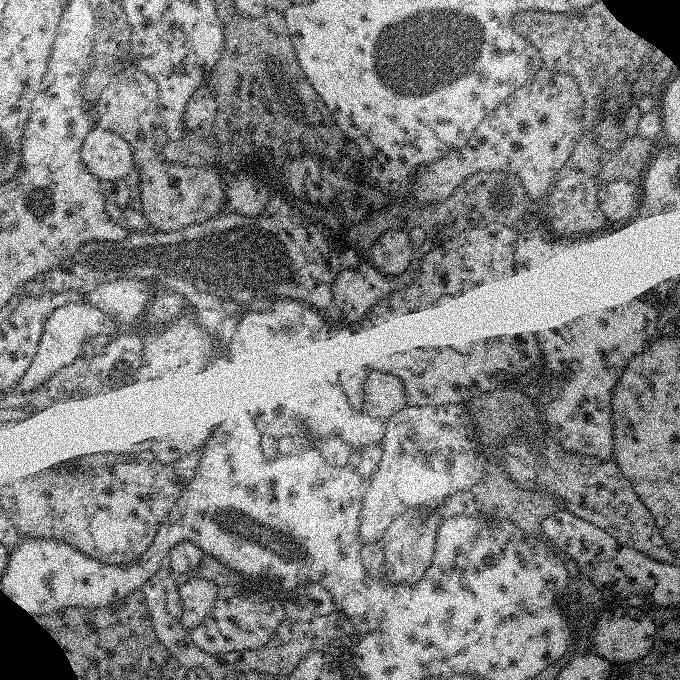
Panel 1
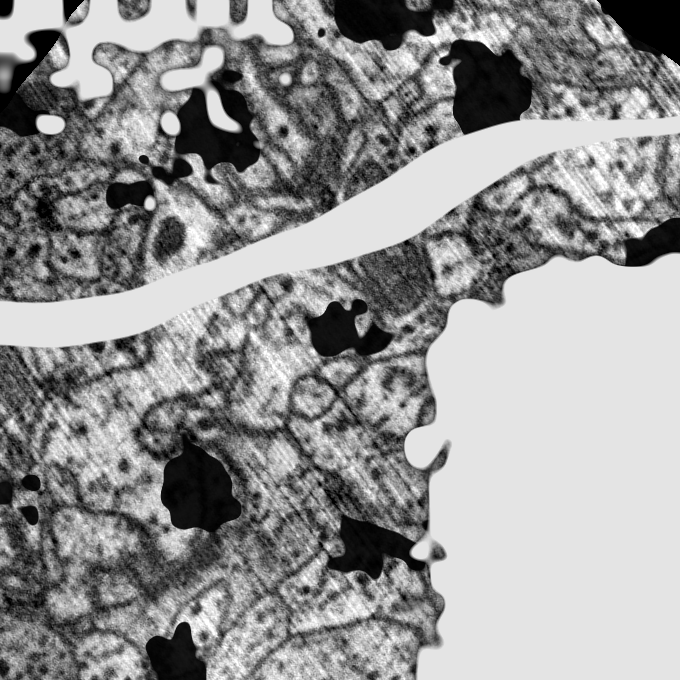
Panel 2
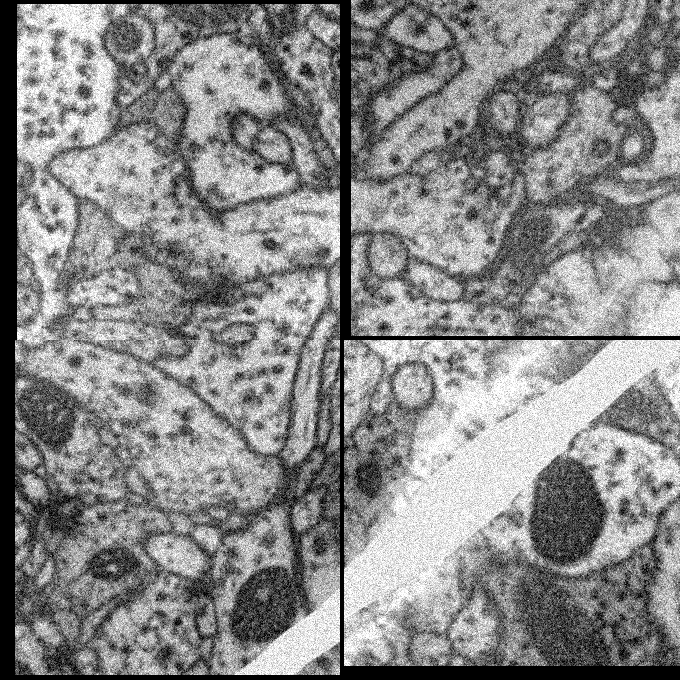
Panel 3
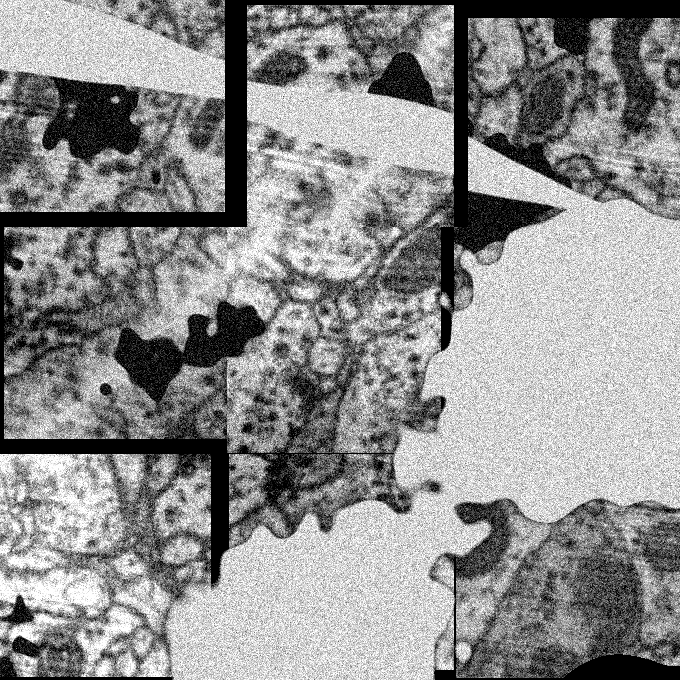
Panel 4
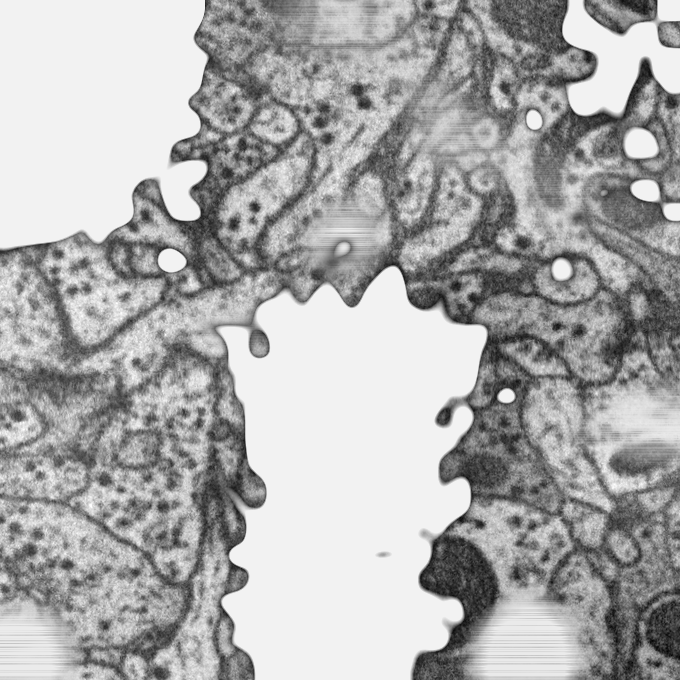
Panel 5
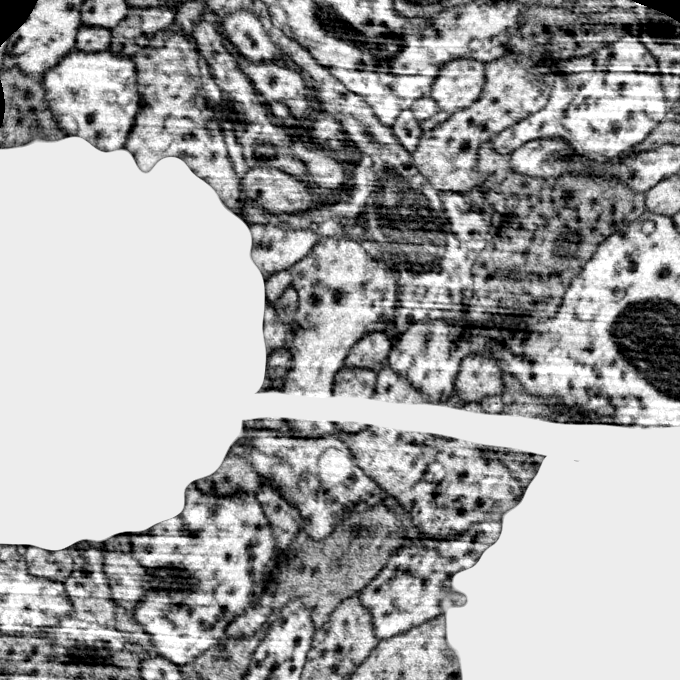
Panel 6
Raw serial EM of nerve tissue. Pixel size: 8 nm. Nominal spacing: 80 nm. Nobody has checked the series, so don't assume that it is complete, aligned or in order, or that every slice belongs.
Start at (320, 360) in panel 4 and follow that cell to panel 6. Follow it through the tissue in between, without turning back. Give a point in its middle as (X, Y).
(478, 376)

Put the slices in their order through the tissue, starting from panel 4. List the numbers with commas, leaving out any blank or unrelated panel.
4, 1, 6, 2, 5, 3

